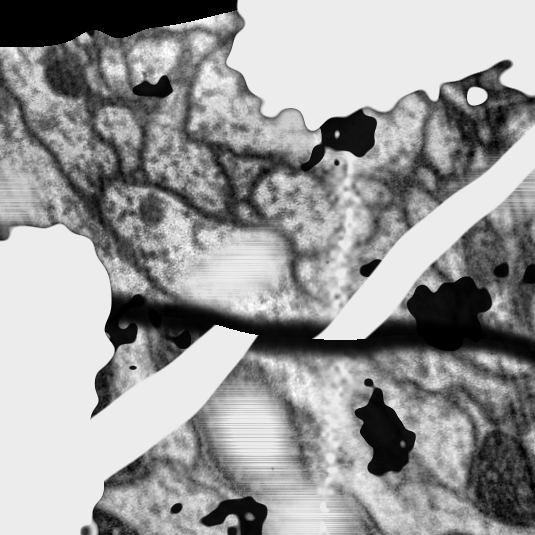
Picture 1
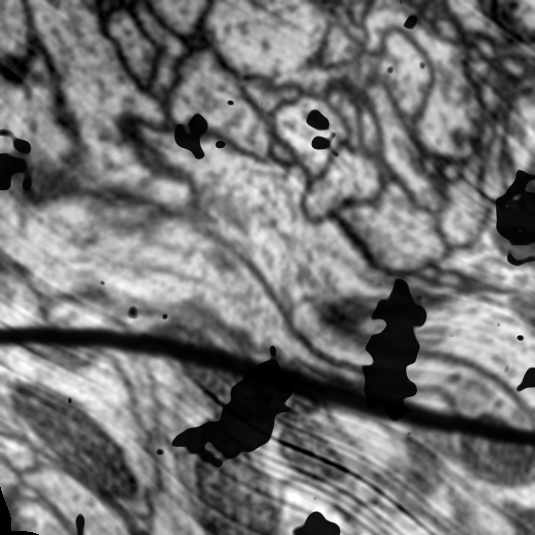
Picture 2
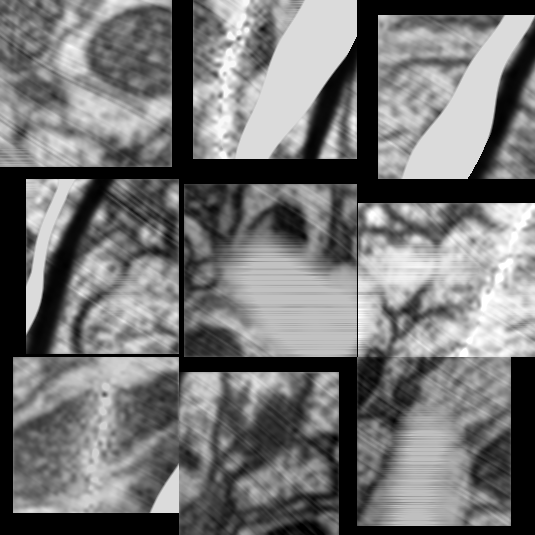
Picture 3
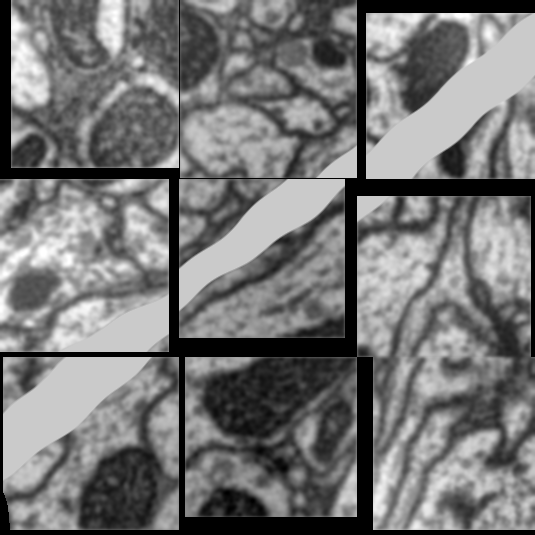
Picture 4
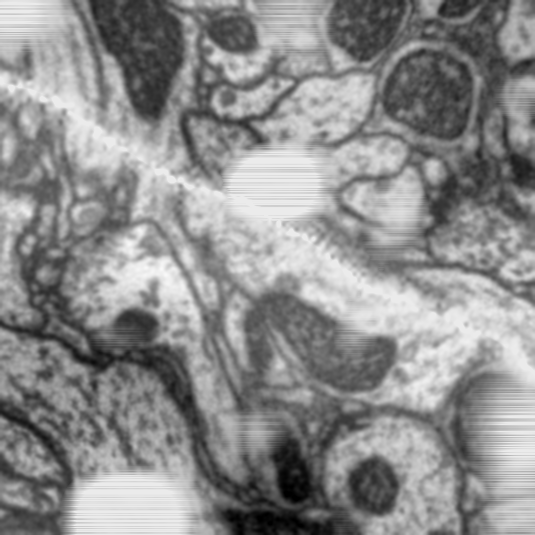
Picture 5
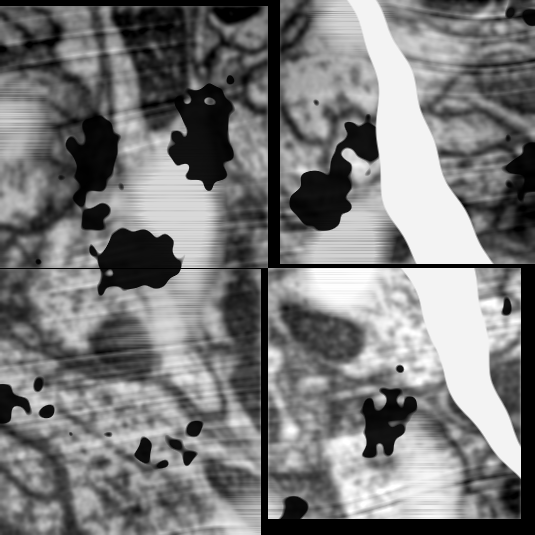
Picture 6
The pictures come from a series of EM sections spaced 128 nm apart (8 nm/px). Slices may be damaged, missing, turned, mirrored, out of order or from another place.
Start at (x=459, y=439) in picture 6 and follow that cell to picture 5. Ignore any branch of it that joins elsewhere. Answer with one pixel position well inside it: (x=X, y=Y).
(x=477, y=493)

